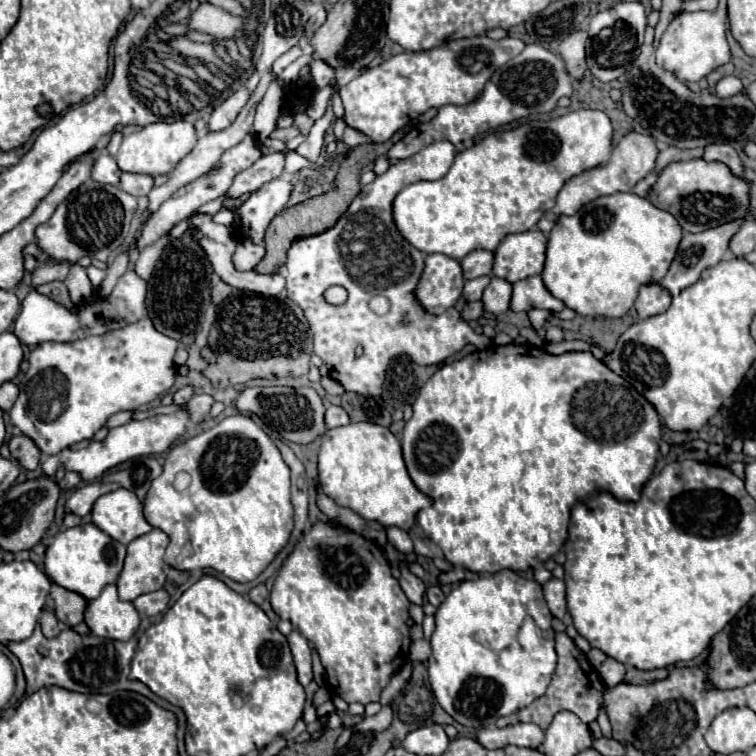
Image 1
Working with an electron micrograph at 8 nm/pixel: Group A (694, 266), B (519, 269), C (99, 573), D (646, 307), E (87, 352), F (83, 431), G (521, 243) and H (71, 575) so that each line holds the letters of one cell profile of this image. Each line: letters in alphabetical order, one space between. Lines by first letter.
A
B G
C H
D
E F

